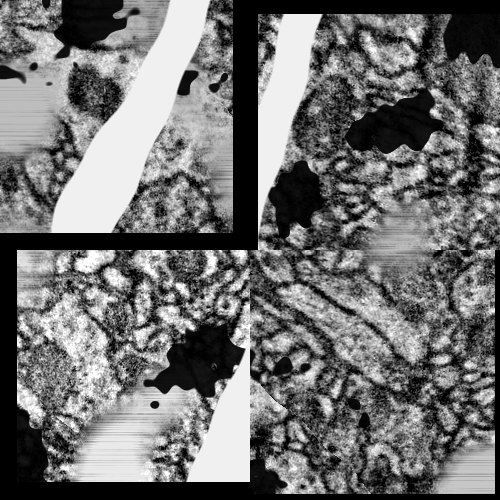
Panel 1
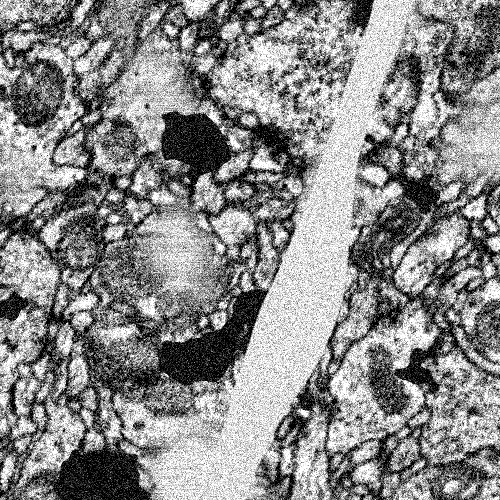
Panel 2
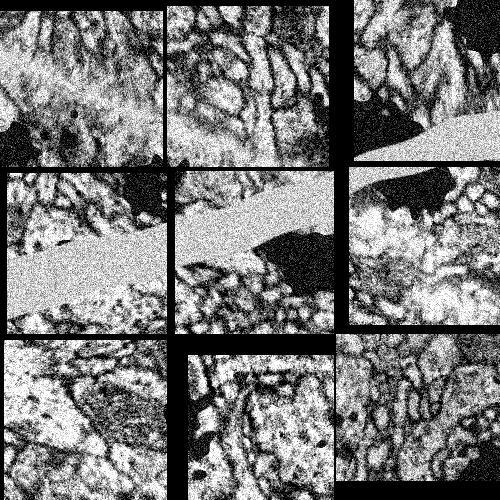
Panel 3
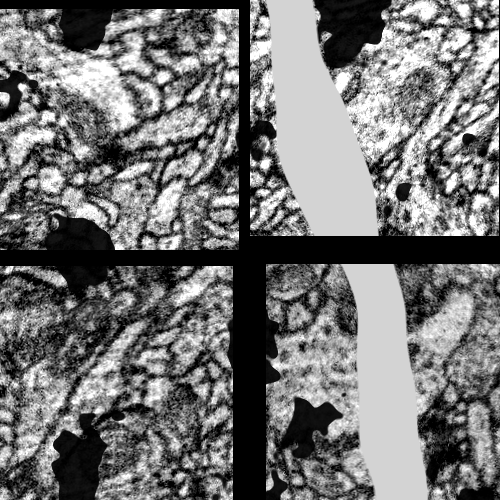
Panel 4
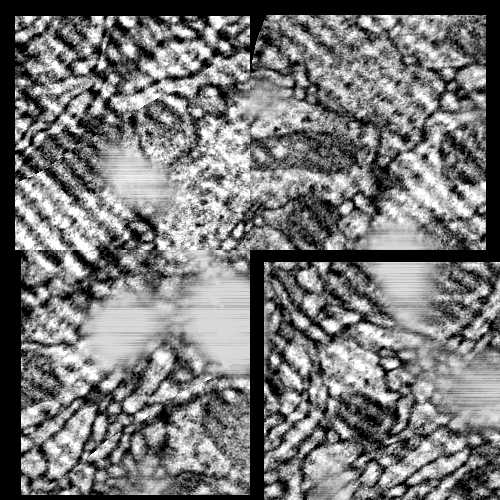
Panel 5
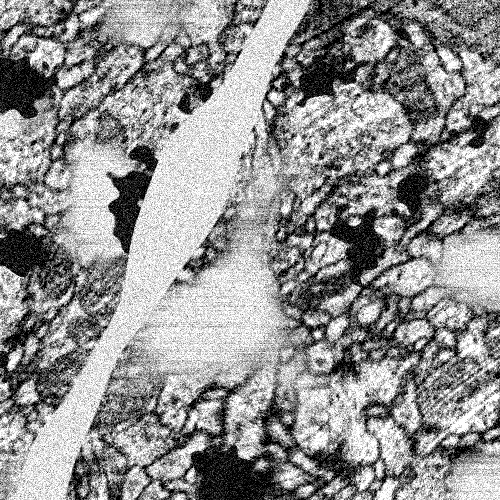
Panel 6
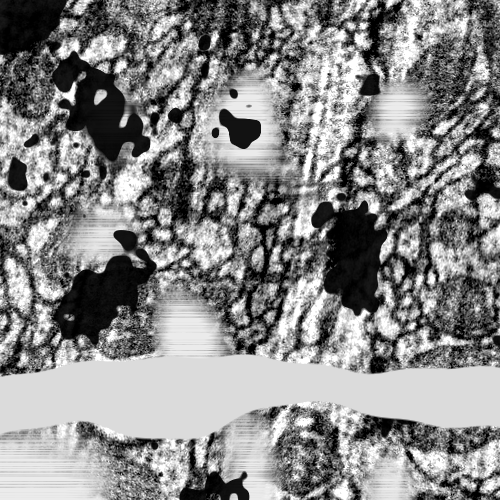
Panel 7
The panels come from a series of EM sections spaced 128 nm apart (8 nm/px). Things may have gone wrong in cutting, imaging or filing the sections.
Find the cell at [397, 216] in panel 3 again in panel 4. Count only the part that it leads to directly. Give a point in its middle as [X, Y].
[132, 59]

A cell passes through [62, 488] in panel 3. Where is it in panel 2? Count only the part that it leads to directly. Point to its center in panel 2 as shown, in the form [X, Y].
[371, 473]

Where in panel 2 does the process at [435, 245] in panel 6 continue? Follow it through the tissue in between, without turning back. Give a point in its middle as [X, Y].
[450, 166]

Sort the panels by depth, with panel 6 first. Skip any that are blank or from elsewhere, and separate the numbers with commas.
6, 2, 7, 5, 1, 4, 3

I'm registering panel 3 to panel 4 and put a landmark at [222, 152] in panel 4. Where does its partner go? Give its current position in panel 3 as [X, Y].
[300, 320]

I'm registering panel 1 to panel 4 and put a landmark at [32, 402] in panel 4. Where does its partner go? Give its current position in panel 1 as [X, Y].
[435, 345]

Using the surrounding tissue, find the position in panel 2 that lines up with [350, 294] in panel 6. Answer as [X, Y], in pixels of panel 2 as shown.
[394, 250]

